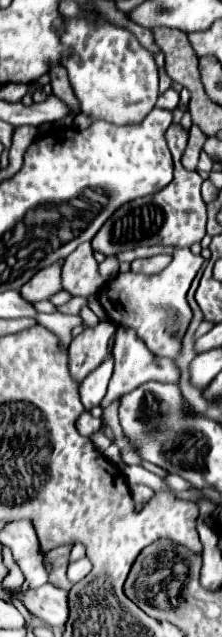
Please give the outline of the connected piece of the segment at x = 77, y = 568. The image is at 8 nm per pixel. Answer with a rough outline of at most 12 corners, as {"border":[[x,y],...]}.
{"border":[[89,559],[69,563],[67,577],[71,583],[81,581],[89,571]]}

